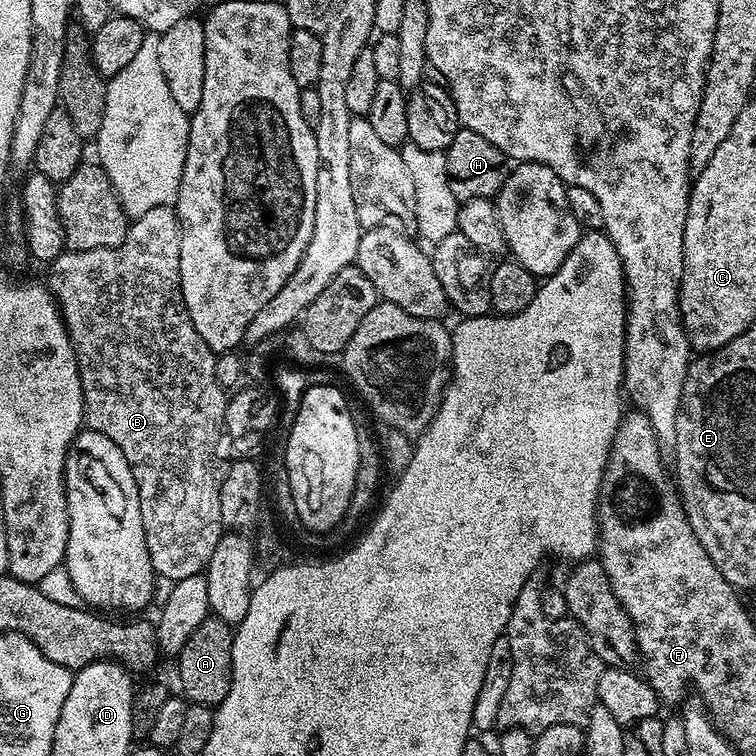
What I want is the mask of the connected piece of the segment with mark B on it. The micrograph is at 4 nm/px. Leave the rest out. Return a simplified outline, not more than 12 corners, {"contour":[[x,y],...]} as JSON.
{"contour":[[157,206],[47,269],[152,571],[226,532],[228,405]]}

